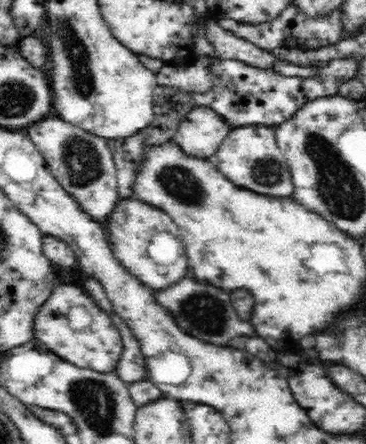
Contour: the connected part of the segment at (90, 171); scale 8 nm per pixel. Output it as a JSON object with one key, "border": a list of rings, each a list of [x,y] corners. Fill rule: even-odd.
{"border":[[[45,116],[39,122],[33,122],[27,128],[27,134],[44,156],[59,184],[76,197],[81,208],[97,220],[107,221],[107,217],[119,202],[116,160],[113,160],[112,149],[107,142],[57,116]]]}

